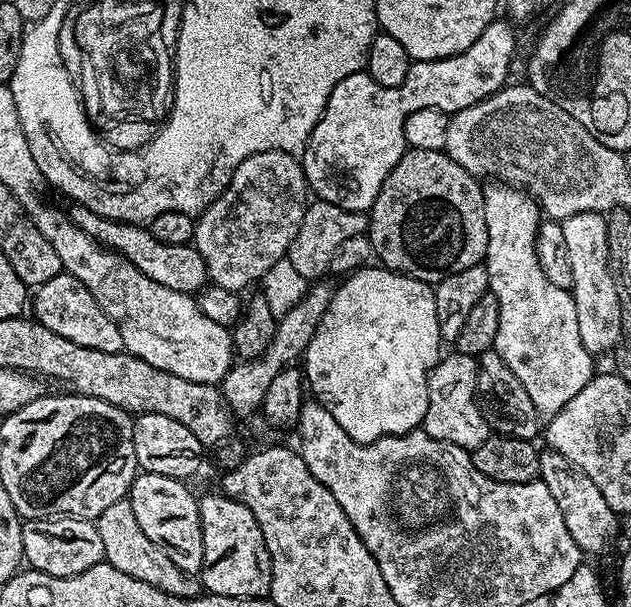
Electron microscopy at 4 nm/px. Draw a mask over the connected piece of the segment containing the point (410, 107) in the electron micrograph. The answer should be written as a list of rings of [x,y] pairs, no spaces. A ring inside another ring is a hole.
[[[490,22],[485,32],[481,32],[481,36],[477,36],[477,40],[473,40],[465,52],[428,62],[412,61],[405,80],[399,86],[377,84],[377,80],[365,72],[345,76],[345,80],[341,80],[337,88],[329,92],[329,104],[325,104],[321,120],[313,128],[301,151],[301,163],[310,193],[316,199],[337,204],[346,210],[370,211],[371,205],[377,200],[377,192],[381,192],[381,184],[385,184],[389,172],[393,172],[397,160],[401,160],[409,148],[405,136],[405,120],[409,120],[413,112],[437,106],[450,116],[485,100],[490,94],[495,94],[508,85],[507,73],[515,58],[515,30],[510,26],[512,23],[507,22]]]

